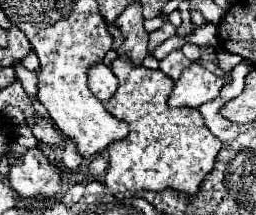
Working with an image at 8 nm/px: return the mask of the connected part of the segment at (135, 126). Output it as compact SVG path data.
M118 56L112 62L112 72L118 78L118 90L104 106L112 116L130 126L130 134L108 148L110 164L106 172L106 186L112 194L126 190L162 192L164 188L196 194L202 180L212 172L222 142L206 128L204 118L196 108L168 106L174 82L160 70L132 66L128 58Z

